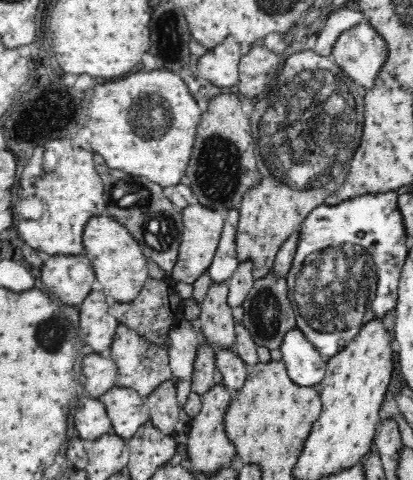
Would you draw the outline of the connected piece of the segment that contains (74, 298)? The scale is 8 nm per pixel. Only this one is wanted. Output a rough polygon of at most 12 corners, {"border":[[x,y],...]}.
{"border":[[86,256],[50,258],[42,282],[64,304],[92,292]]}

